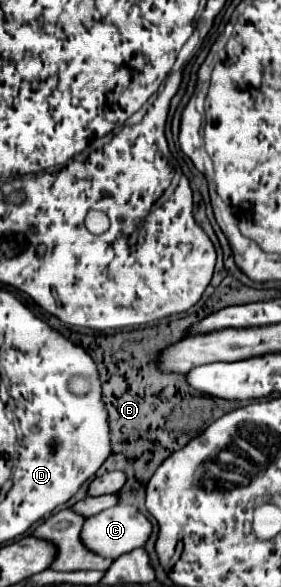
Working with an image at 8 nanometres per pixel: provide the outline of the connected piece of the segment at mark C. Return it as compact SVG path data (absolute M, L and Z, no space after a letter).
M115 505L111 509L97 513L95 517L87 517L81 529L83 545L87 545L89 551L107 559L115 559L135 547L143 547L149 535L151 535L151 523L147 521L147 517L139 509L127 505Z

